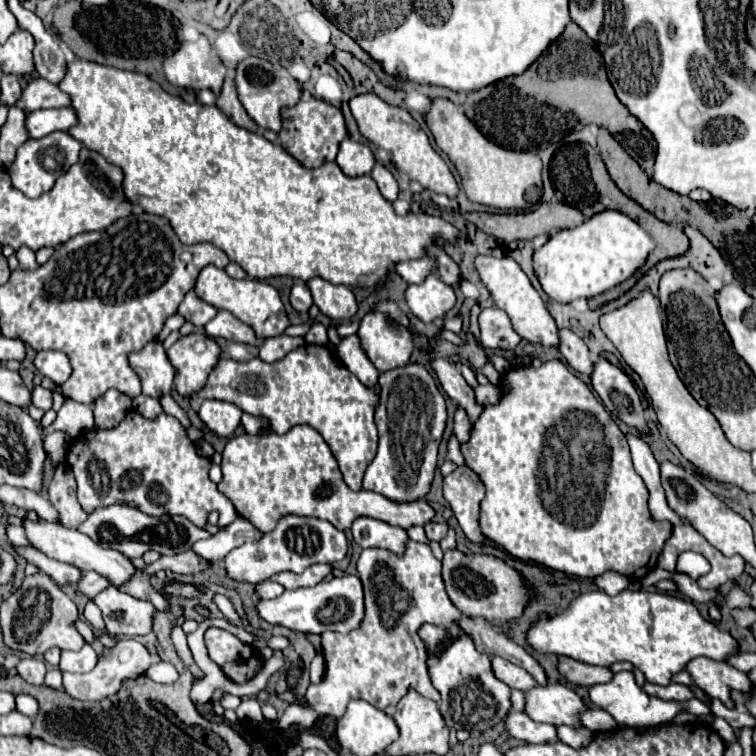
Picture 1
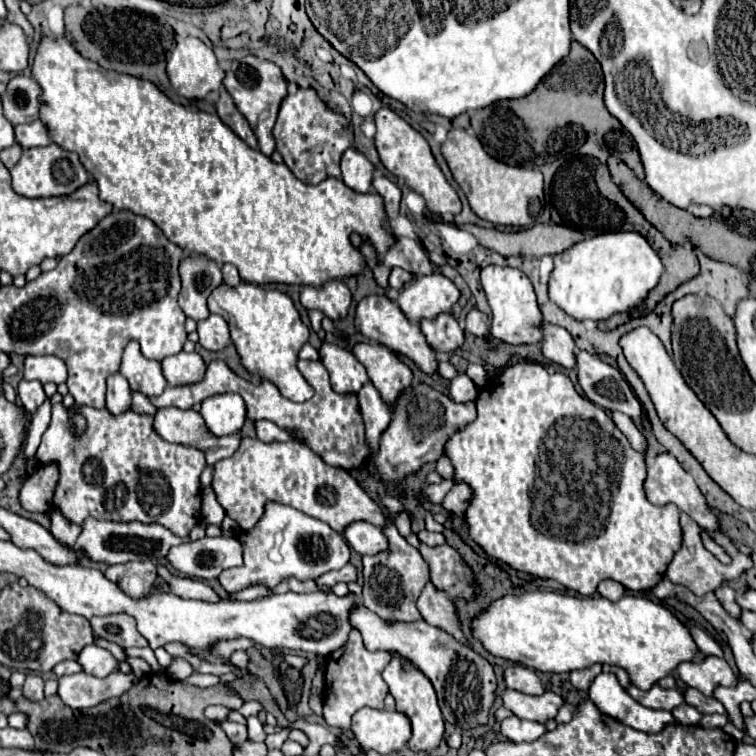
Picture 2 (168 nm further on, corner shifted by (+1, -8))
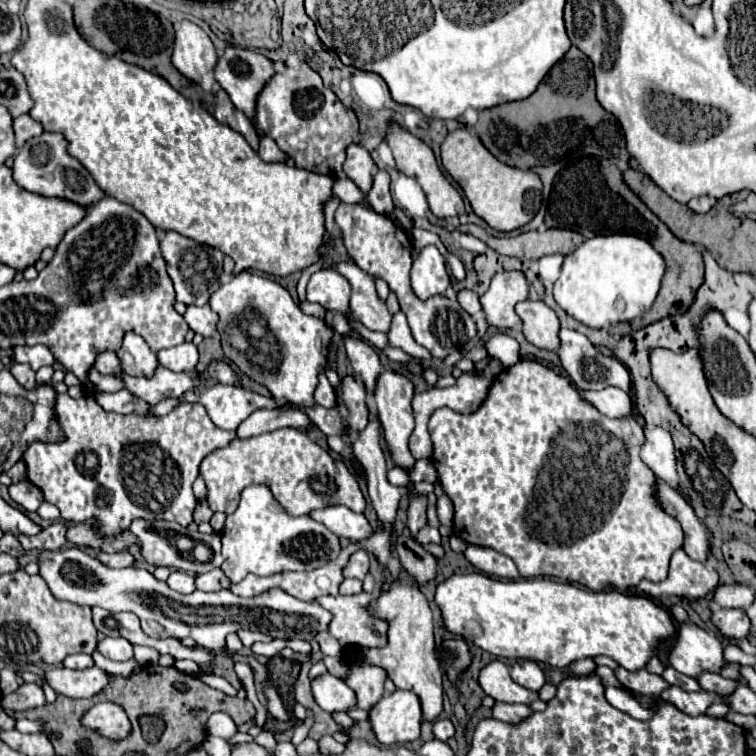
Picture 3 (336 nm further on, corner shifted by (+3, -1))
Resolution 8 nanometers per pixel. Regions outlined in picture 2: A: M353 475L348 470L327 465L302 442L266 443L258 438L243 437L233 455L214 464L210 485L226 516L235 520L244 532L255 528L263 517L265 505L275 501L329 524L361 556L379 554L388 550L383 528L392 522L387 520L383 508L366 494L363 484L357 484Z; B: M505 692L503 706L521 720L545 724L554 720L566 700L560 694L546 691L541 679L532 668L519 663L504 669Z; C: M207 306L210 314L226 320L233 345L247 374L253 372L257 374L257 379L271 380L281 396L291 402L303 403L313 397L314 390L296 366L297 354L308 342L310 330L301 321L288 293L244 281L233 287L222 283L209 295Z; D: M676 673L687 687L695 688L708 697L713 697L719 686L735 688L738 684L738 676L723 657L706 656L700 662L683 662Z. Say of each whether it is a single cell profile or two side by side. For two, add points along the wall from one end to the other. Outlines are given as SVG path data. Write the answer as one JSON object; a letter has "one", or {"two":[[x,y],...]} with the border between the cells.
{"A":{"two":[[382,529],[368,521],[357,520],[353,521],[342,533]]},"B":{"two":[[507,689],[516,689],[528,695],[538,695],[546,691]]},"C":"one","D":"one"}

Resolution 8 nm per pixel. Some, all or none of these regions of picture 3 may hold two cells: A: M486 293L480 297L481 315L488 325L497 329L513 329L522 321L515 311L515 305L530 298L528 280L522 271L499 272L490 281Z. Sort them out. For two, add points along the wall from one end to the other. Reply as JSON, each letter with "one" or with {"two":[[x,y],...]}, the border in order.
{"A":"one"}

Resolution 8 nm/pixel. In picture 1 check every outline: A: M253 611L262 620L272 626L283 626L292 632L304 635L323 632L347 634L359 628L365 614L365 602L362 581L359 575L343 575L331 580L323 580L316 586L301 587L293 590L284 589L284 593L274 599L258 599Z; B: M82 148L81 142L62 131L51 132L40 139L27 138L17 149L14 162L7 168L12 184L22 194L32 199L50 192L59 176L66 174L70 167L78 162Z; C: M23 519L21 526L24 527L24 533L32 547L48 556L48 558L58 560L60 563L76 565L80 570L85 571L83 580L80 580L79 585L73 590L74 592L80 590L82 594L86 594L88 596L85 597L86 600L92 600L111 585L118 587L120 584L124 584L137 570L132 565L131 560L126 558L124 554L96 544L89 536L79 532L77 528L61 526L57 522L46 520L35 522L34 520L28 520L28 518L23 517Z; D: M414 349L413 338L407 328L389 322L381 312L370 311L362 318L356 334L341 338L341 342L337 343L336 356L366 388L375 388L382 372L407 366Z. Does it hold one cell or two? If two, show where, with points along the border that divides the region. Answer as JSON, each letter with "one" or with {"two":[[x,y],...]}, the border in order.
{"A":"one","B":"one","C":{"two":[[85,571],[95,570],[112,584]]},"D":{"two":[[356,334],[359,340],[359,347],[380,373]]}}

